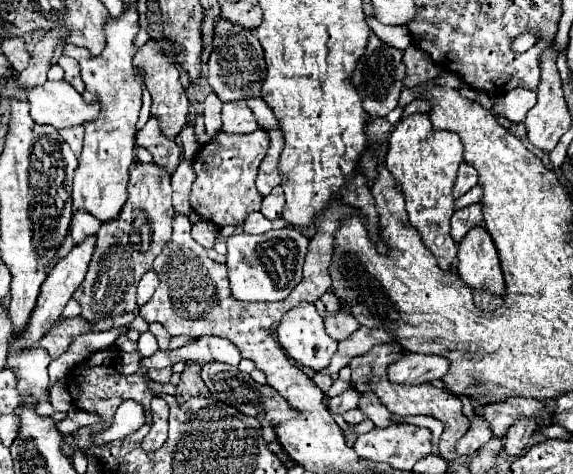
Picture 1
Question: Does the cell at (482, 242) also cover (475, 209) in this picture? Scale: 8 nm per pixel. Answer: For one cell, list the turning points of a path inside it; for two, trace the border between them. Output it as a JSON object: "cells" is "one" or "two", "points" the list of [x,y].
{"cells":"two","points":[[459,243],[462,241],[462,238],[464,238],[464,236],[472,228],[474,228],[474,226],[483,225]]}

